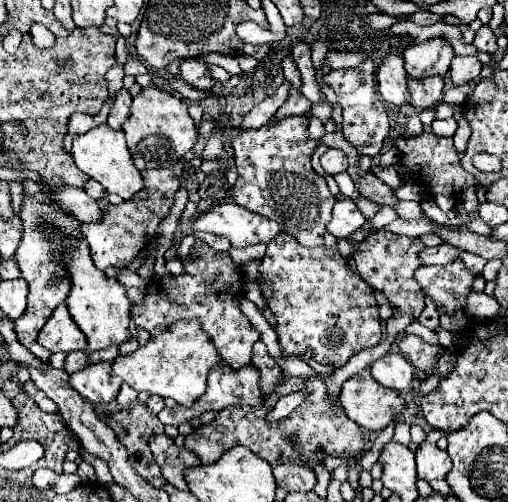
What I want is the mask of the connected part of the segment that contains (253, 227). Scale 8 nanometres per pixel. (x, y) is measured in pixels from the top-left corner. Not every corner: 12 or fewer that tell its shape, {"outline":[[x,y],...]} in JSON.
{"outline":[[235,203],[201,215],[191,231],[225,235],[233,247],[269,243],[275,221]]}

